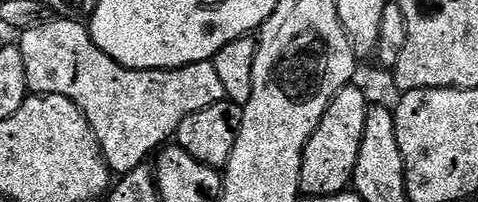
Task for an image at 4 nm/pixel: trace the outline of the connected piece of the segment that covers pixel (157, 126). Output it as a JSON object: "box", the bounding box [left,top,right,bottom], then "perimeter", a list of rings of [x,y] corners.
{"box":[18,18,225,177],"perimeter":[[[48,18],[44,23],[19,33],[18,46],[22,50],[22,62],[26,62],[26,82],[29,93],[42,96],[58,94],[62,98],[70,98],[70,102],[78,105],[100,143],[104,160],[117,177],[141,167],[147,161],[144,159],[148,155],[149,159],[153,153],[165,147],[175,137],[182,118],[225,99],[218,70],[214,70],[211,60],[187,64],[184,68],[155,72],[123,68],[93,42],[91,31],[85,25],[83,28],[80,23],[76,18]]]}

